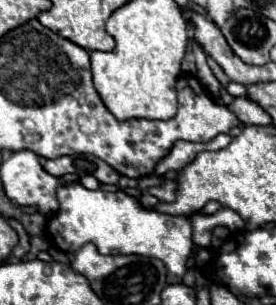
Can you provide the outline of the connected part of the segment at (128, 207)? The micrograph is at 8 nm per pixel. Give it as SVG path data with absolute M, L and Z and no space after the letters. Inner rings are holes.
M67 183L57 187L55 191L57 201L59 201L59 211L53 215L47 223L47 231L53 237L53 243L65 251L65 253L75 253L83 243L95 243L99 253L103 255L143 255L143 257L157 257L165 263L167 267L167 283L181 283L183 273L185 273L185 263L193 251L193 241L191 241L191 223L187 217L169 217L165 213L159 213L155 209L145 209L141 205L139 195L127 195L125 191L109 193L103 189L89 191L81 183Z

